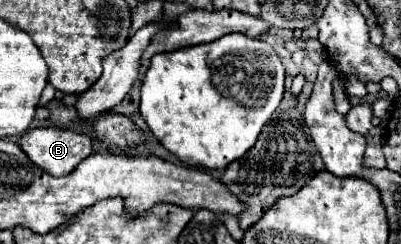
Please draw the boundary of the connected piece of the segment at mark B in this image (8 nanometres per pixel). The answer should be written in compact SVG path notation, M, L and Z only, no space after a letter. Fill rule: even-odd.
M57 127L29 129L19 145L37 167L55 177L69 175L93 151L89 135Z

